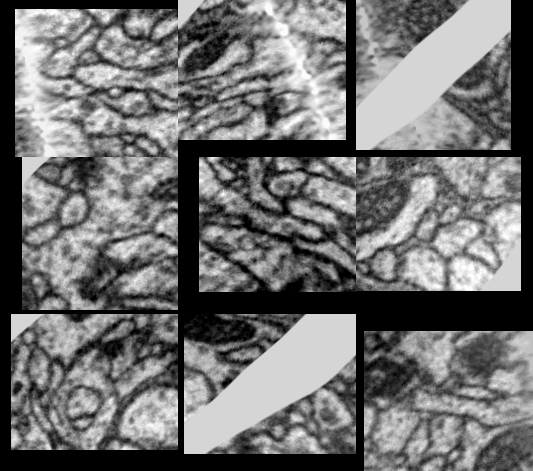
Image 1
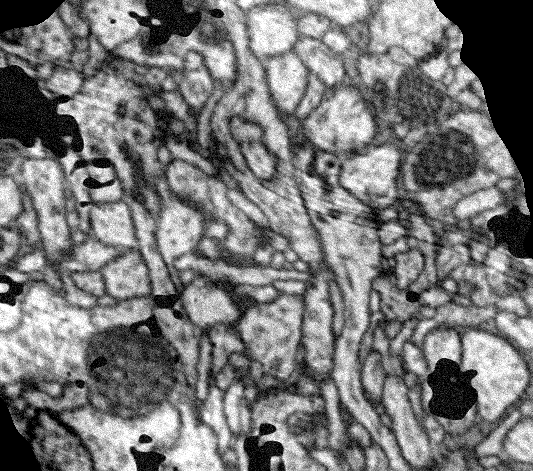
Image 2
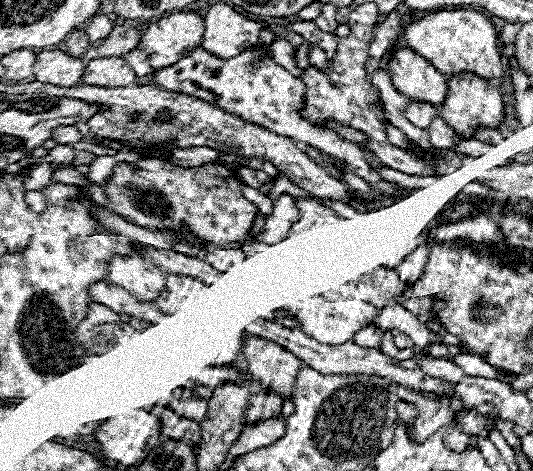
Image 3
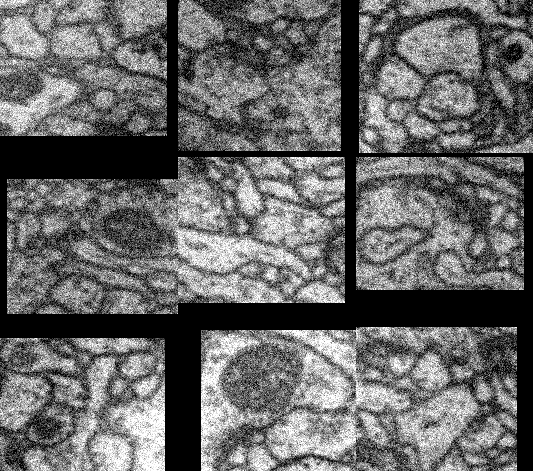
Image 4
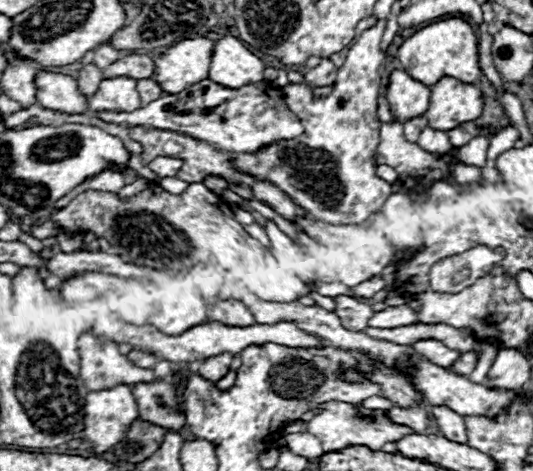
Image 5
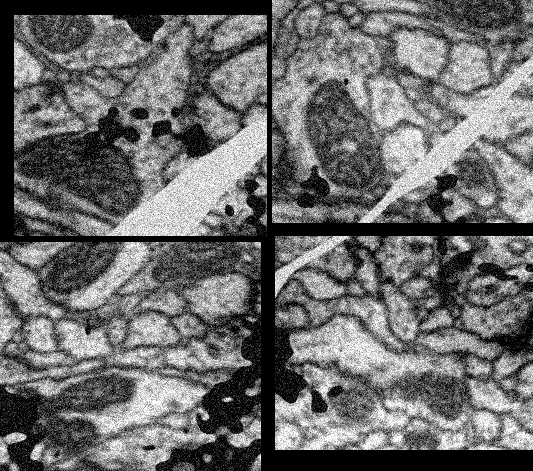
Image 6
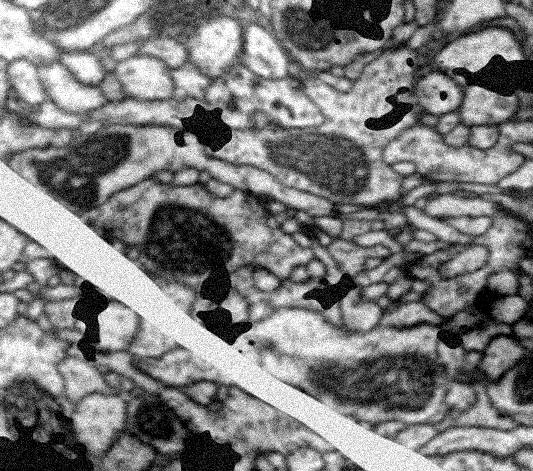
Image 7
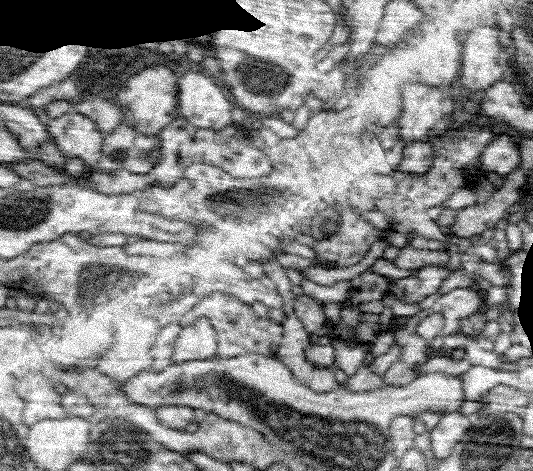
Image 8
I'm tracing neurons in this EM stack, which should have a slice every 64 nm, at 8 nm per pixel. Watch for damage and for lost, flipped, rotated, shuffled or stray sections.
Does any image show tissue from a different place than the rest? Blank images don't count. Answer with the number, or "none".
none

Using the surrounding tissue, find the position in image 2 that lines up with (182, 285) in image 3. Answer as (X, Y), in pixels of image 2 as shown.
(125, 214)

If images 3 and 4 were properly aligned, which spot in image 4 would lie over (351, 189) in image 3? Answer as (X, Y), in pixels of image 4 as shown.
(311, 177)

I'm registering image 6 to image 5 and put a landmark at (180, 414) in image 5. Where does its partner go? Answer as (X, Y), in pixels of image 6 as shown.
(488, 190)

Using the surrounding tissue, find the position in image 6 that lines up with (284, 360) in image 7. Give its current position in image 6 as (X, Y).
(340, 360)

